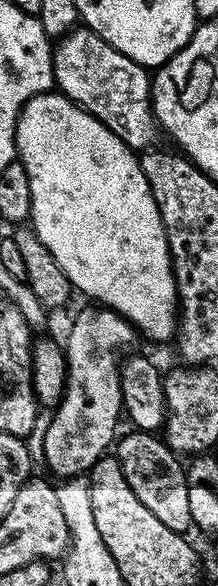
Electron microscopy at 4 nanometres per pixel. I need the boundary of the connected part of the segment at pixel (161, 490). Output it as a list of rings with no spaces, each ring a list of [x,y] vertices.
[[[136,429],[129,431],[128,435],[120,434],[113,447],[113,456],[120,463],[125,481],[141,504],[166,528],[180,533],[189,532],[193,524],[189,513],[189,485],[184,460],[158,434]]]

